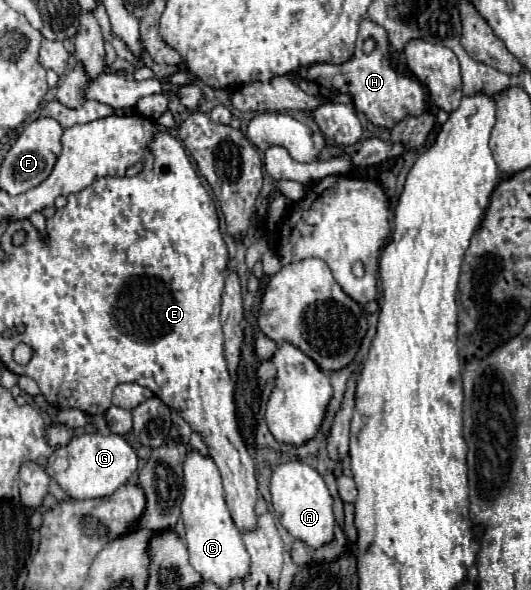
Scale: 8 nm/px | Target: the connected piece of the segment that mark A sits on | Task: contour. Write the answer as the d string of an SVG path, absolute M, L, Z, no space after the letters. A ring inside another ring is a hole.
M295 460L277 466L271 478L271 500L281 526L293 538L307 542L307 546L311 548L319 548L331 542L331 534L335 530L333 498L323 482L323 476L317 470L313 470L309 464Z

